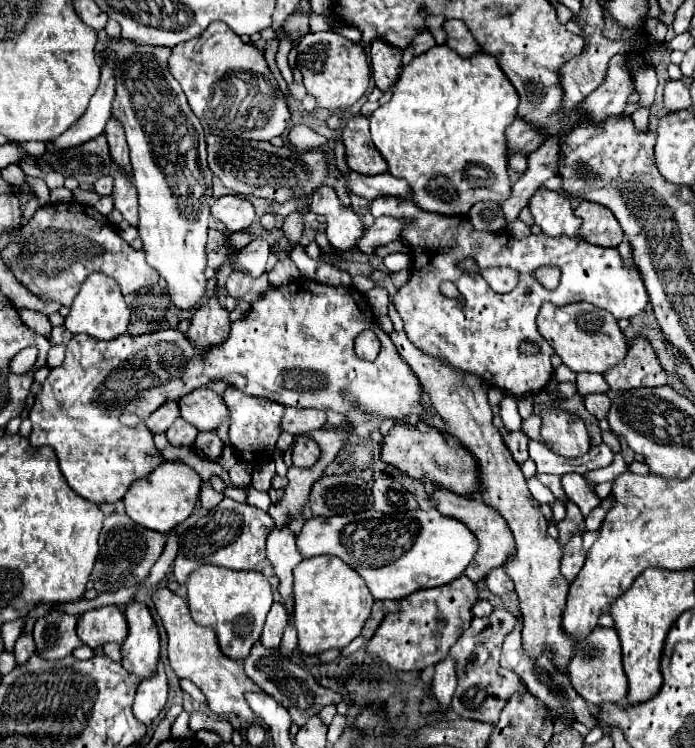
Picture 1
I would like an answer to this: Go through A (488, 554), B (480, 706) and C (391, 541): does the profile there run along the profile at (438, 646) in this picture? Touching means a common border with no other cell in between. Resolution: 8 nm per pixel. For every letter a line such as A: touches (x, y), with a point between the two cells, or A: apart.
A: touches (470, 578)
B: touches (459, 635)
C: touches (432, 587)

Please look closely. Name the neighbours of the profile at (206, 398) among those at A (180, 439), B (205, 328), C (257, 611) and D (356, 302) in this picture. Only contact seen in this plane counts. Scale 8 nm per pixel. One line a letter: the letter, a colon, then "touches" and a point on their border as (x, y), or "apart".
A: touches (189, 423)
B: apart
C: apart
D: touches (191, 391)

